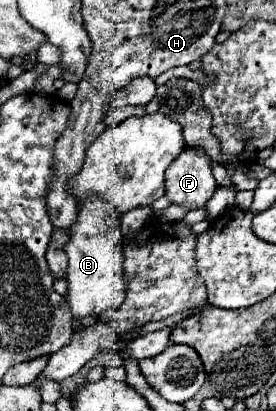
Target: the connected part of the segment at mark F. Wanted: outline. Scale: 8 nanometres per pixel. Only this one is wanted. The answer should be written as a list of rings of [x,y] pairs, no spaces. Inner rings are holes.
[[[186,146],[166,170],[166,196],[172,204],[182,204],[190,210],[204,206],[216,192],[212,162],[198,146]]]

